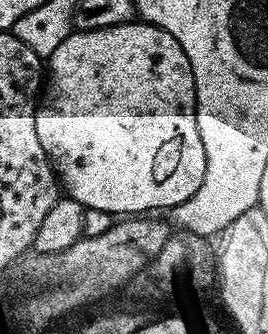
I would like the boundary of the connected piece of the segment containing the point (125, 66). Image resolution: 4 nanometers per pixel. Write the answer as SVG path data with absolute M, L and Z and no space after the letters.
M135 22L133 24L121 24L115 28L104 30L92 30L91 32L71 31L69 36L56 46L56 50L48 57L48 88L50 84L50 97L46 104L37 105L34 117L36 118L36 138L40 138L40 146L44 146L46 156L51 165L56 166L56 175L61 187L68 191L69 199L82 205L83 209L95 208L98 212L122 212L118 214L150 214L153 208L166 208L172 210L178 204L183 204L204 182L204 170L206 169L206 155L204 154L204 142L200 142L200 130L198 129L198 99L194 89L194 75L192 66L188 62L188 54L164 30L160 30L155 24Z

